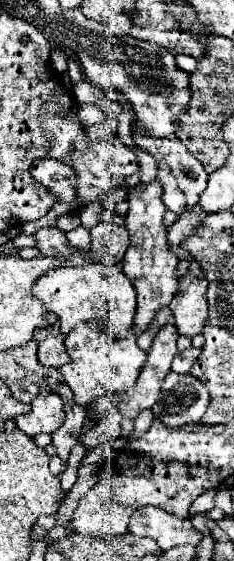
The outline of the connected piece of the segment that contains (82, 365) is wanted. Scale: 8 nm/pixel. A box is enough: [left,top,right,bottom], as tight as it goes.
[59,323,147,405]

